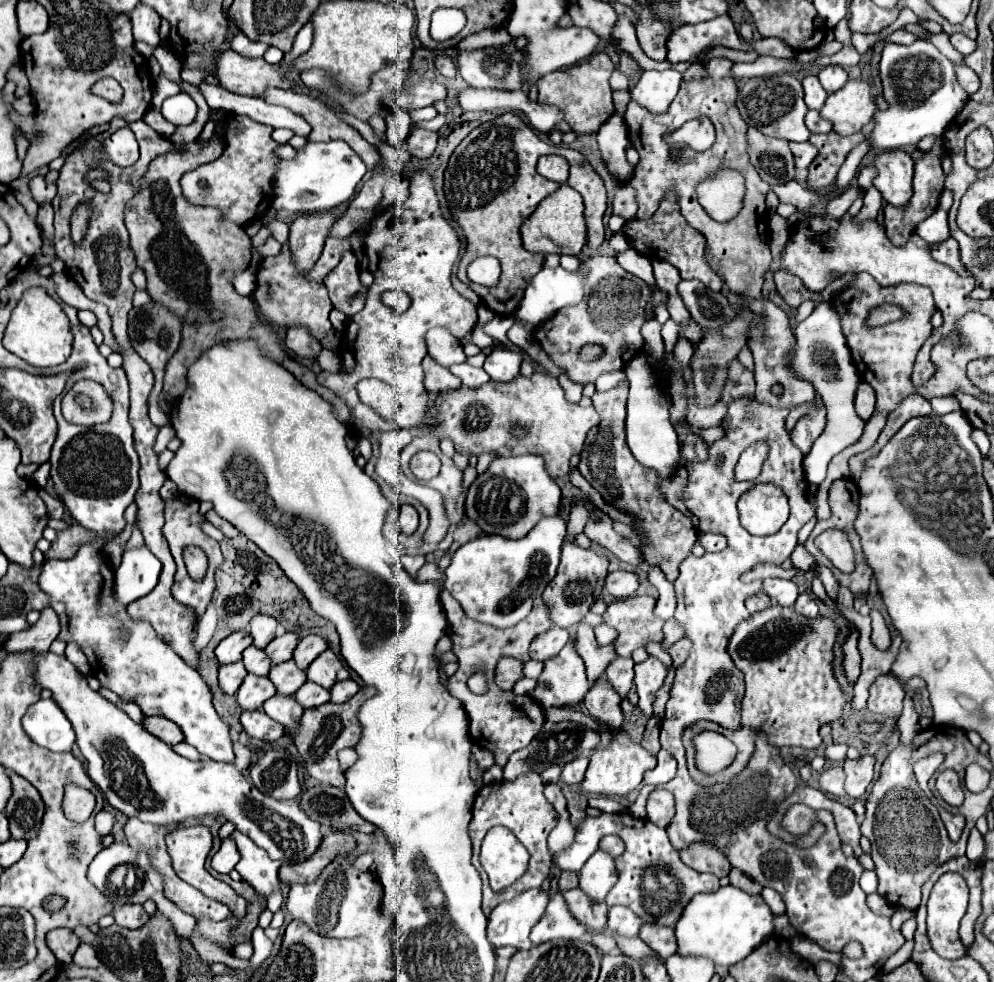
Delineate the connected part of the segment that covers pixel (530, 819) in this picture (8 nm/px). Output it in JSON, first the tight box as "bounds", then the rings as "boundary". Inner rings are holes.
{"bounds":[470,772,558,916],"boundary":[[[528,772],[518,776],[514,782],[494,782],[494,784],[486,784],[480,788],[476,800],[474,800],[474,808],[472,808],[472,820],[470,820],[470,840],[472,840],[472,864],[480,872],[482,877],[482,912],[488,916],[500,902],[510,900],[530,888],[540,888],[540,884],[546,880],[546,876],[550,874],[550,866],[552,866],[552,852],[548,848],[548,834],[550,830],[556,826],[558,822],[558,814],[554,810],[554,806],[546,800],[544,796],[544,782],[536,772]],[[494,826],[504,826],[508,828],[530,852],[530,870],[524,872],[524,876],[520,876],[520,880],[516,880],[510,888],[502,890],[502,892],[494,892],[488,886],[488,876],[481,867],[480,844],[484,834],[494,828]]]}

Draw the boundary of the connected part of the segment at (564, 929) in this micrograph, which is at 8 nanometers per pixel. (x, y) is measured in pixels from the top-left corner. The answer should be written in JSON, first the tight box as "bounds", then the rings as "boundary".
{"bounds":[530,892,590,944],"boundary":[[[556,892],[550,896],[542,918],[534,924],[534,928],[530,932],[530,940],[532,940],[532,944],[556,940],[556,938],[576,940],[582,934],[586,934],[588,930],[590,930],[588,926],[584,926],[582,922],[578,922],[572,916],[564,896],[560,892]]]}

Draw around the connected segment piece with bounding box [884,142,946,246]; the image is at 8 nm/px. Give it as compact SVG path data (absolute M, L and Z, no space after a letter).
M936 142L928 152L924 152L914 164L914 194L912 194L910 202L900 208L890 206L890 204L884 208L884 230L886 230L886 236L892 240L892 244L896 244L896 246L904 244L908 240L908 236L916 230L916 224L920 220L928 218L936 210L938 198L944 190L944 178L946 178L942 166L940 166L940 158L944 152L946 150L942 146L942 142Z

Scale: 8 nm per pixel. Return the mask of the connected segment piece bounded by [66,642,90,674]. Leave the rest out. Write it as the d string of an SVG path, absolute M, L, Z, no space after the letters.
M70 642L70 644L66 646L66 658L68 658L82 674L88 674L88 672L90 672L90 664L88 664L88 660L86 660L86 654L78 648L76 642Z

